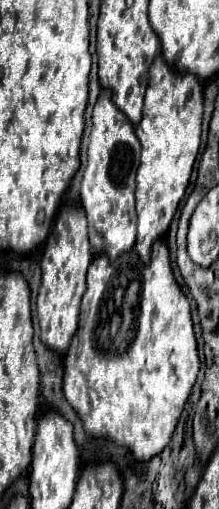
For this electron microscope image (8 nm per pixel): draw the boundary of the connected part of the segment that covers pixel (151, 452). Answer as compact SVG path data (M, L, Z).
M155 240L153 242L153 252L151 252L151 262L143 264L141 258L137 256L135 250L129 250L127 254L121 254L119 258L111 260L107 254L95 254L89 272L87 272L87 292L83 296L81 302L81 314L79 314L79 330L75 332L71 346L65 354L65 378L63 378L63 392L65 398L69 400L69 404L77 410L77 414L81 416L85 430L91 436L107 436L117 444L123 444L127 448L131 448L131 452L135 454L137 460L151 460L155 454L159 454L171 440L171 434L175 430L177 418L191 394L191 388L197 380L197 372L199 372L199 356L197 356L197 344L195 344L195 334L193 334L193 322L191 322L191 308L187 298L183 296L181 288L175 282L173 270L171 270L171 262L169 262L169 252L163 240Z

